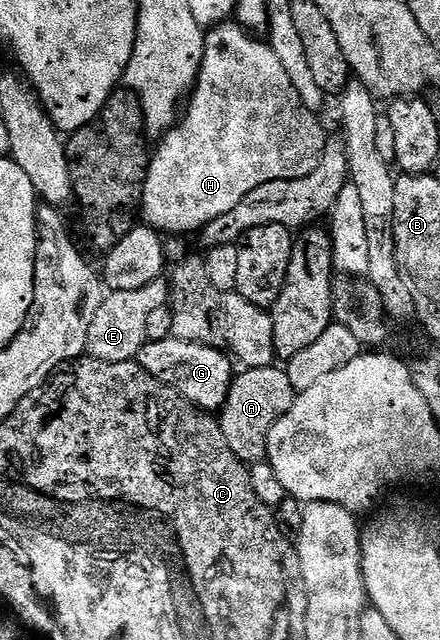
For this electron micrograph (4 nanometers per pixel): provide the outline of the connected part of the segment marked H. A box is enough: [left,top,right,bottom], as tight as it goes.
[139,23,327,234]

